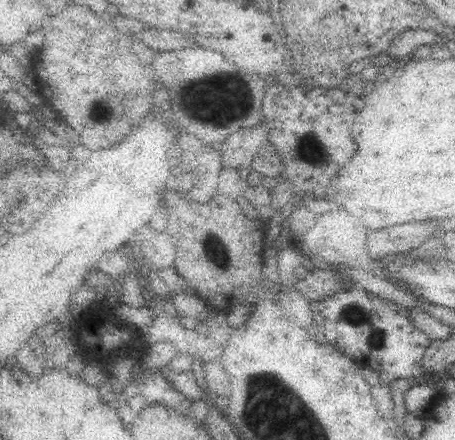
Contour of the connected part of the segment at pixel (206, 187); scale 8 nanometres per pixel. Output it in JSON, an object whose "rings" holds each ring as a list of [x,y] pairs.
{"rings":[[[189,139],[180,145],[183,150],[180,170],[174,168],[178,190],[189,194],[191,200],[207,203],[217,190],[219,172],[222,169],[221,148],[207,146],[199,139]]]}

